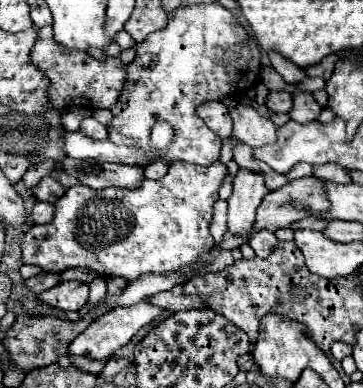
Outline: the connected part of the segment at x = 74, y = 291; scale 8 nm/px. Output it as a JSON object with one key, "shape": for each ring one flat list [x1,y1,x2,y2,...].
{"shape":[[77,280,61,282,59,286,53,286,51,290,39,294,39,300,49,306,61,308,63,312,79,312,89,300,89,284]]}

